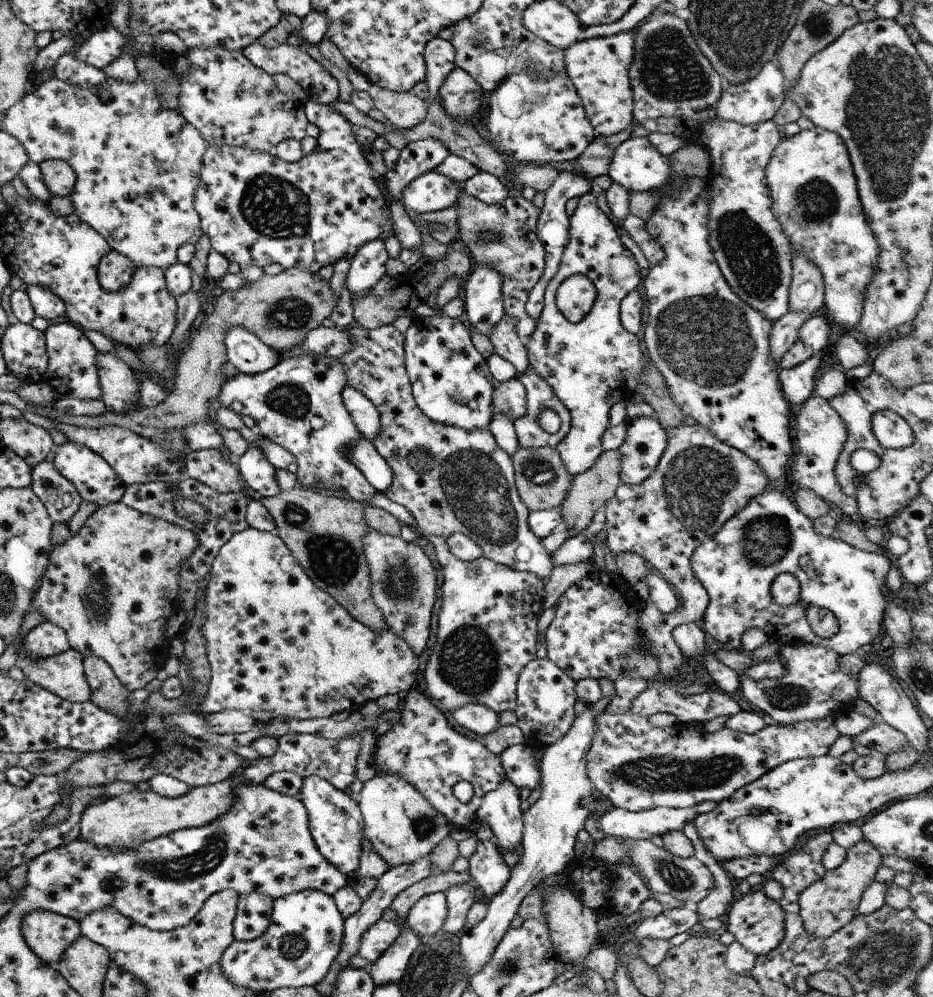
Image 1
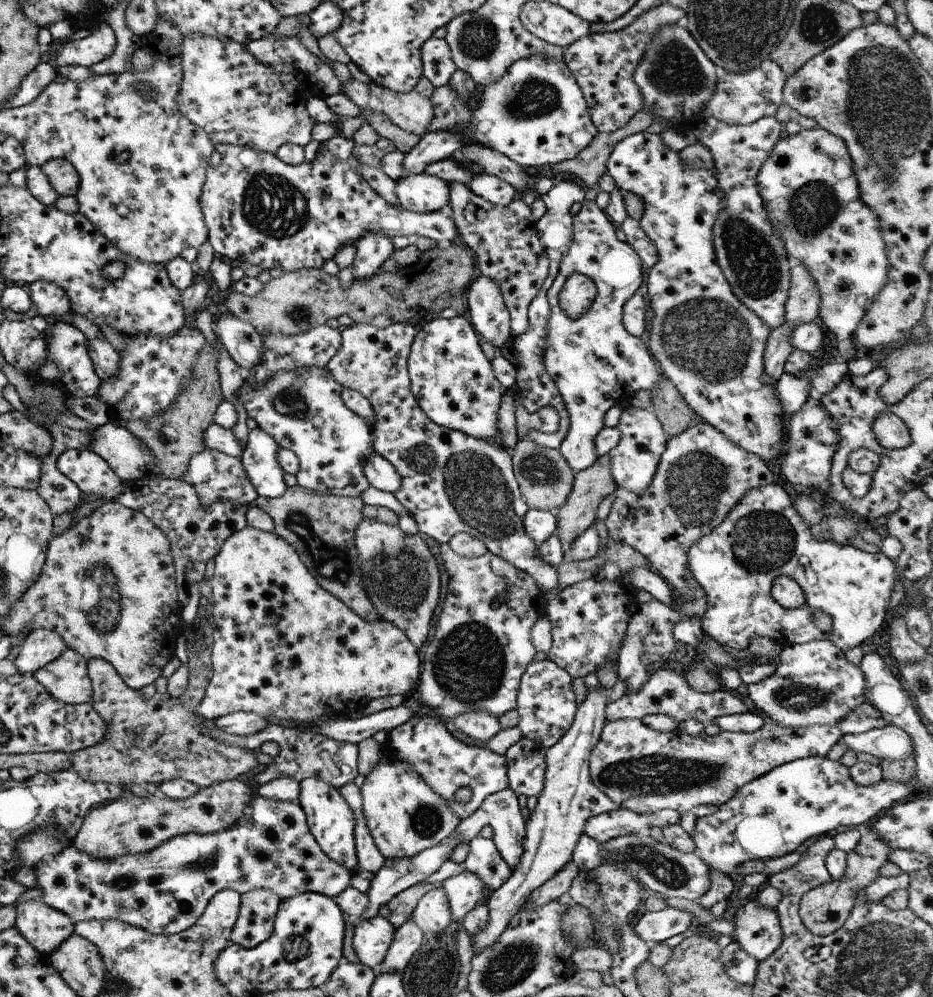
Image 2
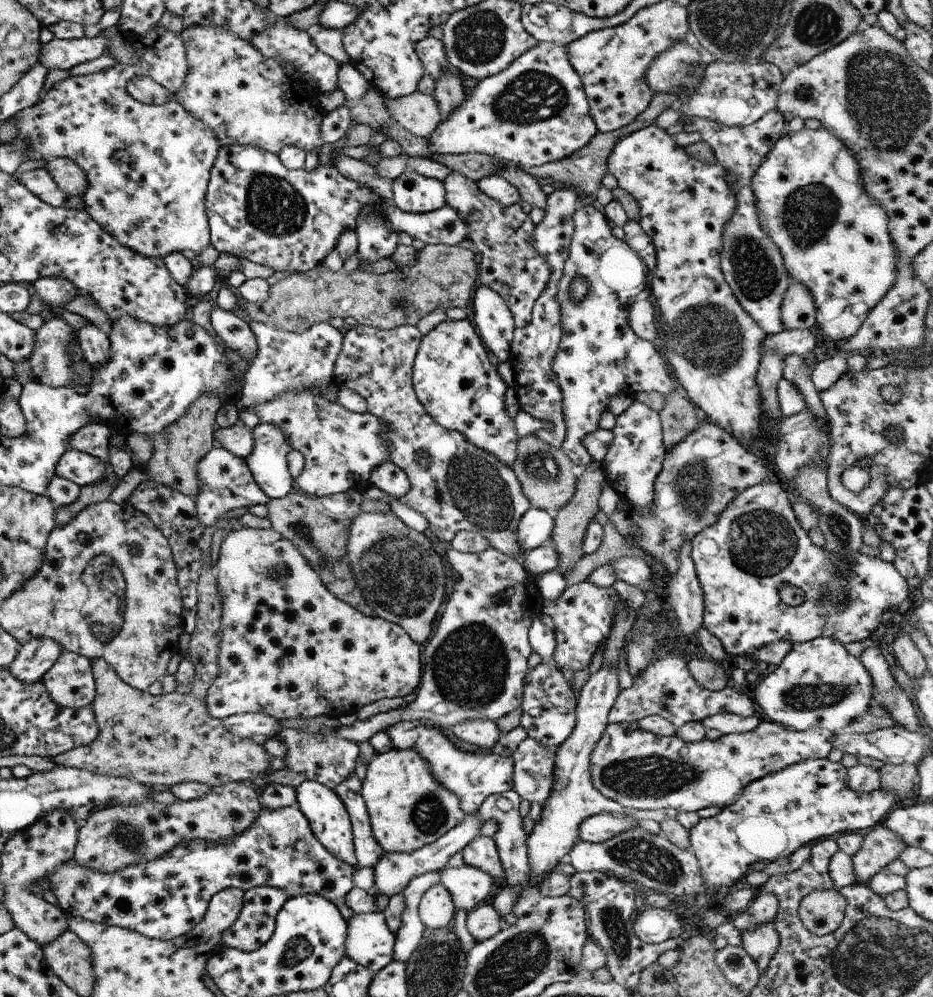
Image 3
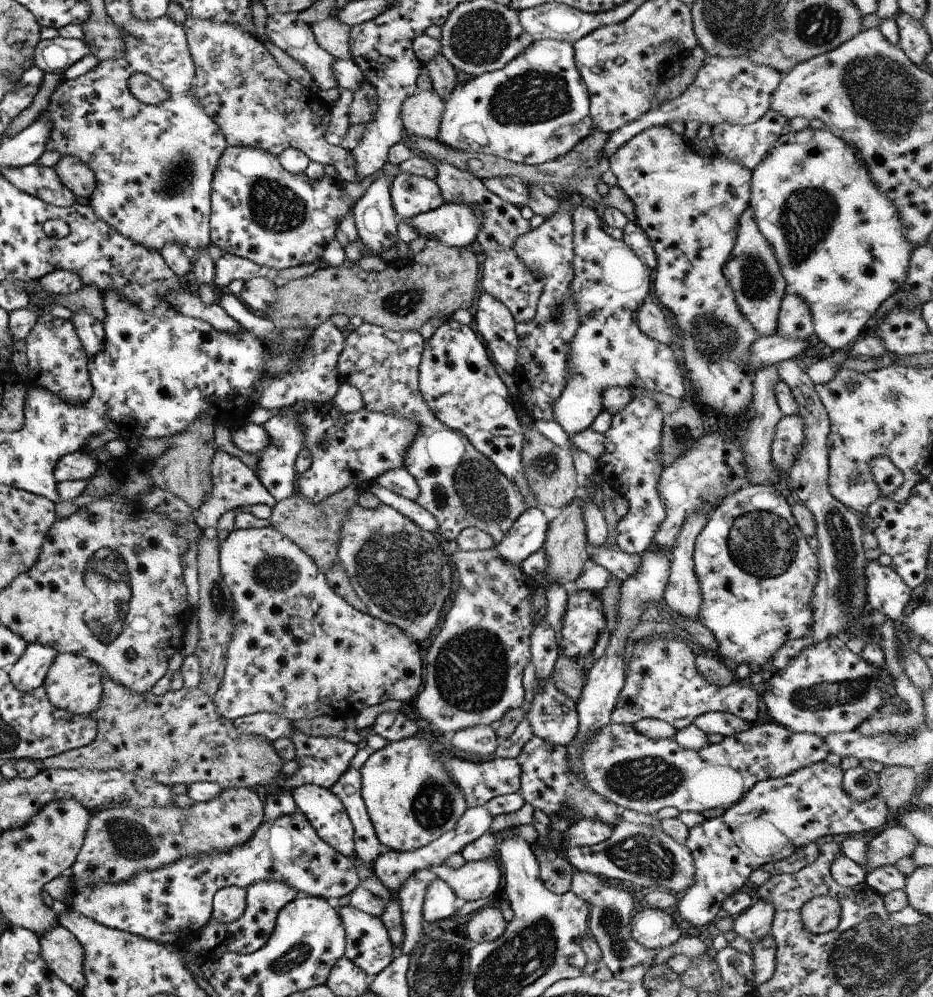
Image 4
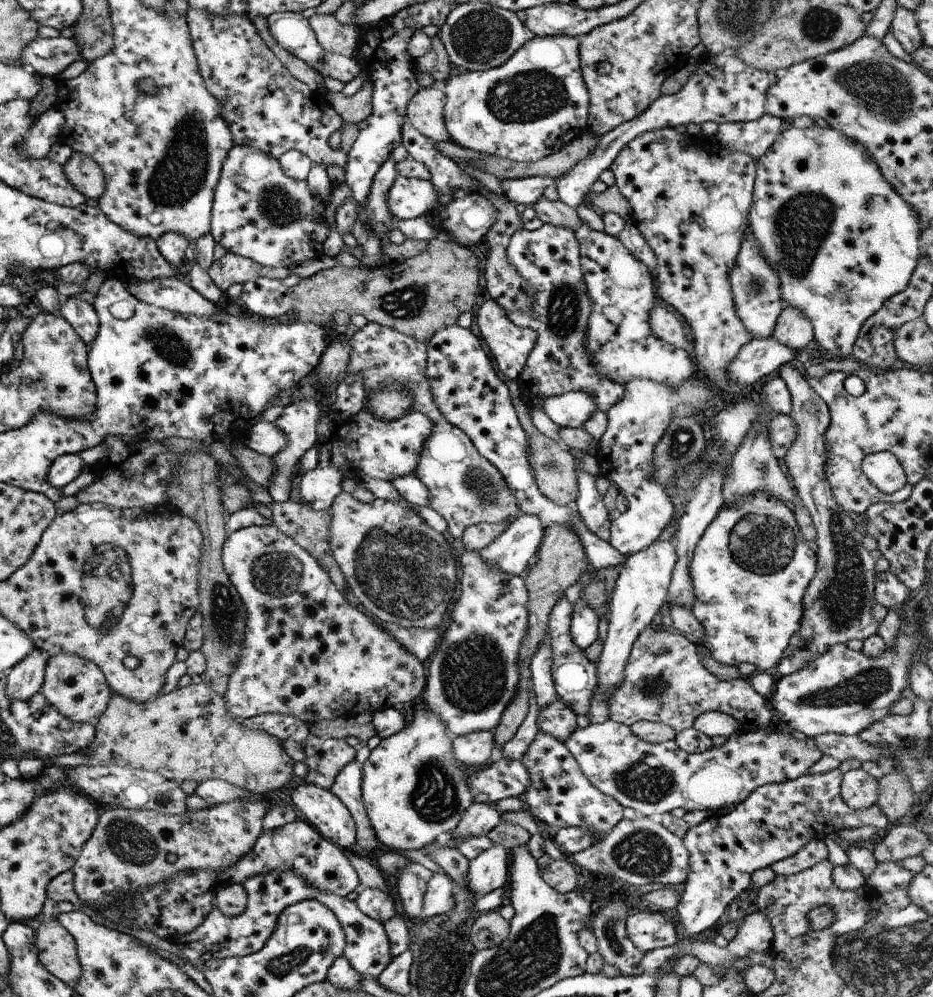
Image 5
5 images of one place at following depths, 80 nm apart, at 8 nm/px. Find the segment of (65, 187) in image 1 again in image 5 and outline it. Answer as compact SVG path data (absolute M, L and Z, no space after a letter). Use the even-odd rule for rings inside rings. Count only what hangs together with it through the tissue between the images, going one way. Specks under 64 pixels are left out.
M73 152L68 162L63 164L65 178L75 186L75 190L85 198L99 200L105 192L105 178L101 166L97 166L89 156Z

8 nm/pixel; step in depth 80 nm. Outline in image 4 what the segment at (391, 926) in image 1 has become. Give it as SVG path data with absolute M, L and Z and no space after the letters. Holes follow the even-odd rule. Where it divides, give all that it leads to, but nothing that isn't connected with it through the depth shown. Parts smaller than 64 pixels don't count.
M335 906L341 924L344 927L344 954L343 957L347 958L357 969L367 975L369 979L374 978L383 968L386 968L394 958L393 947L387 936L387 932L381 923L380 918L371 916L348 906Z

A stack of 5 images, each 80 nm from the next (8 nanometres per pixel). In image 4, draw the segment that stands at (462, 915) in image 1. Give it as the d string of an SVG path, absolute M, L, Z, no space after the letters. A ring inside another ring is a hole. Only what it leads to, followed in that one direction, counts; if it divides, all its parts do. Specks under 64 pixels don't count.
M498 851L493 858L467 862L457 870L443 865L429 866L429 870L453 890L458 903L500 894L503 883Z

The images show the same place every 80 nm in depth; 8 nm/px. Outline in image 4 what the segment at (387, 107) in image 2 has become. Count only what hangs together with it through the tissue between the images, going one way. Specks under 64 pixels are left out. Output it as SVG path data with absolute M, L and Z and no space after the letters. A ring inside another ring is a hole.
M435 90L418 91L401 104L403 129L425 139L436 140L444 103Z

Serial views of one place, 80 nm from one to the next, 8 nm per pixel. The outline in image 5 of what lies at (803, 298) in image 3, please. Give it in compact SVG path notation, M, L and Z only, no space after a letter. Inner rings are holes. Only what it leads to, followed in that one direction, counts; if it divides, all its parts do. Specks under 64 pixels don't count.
M783 306L771 338L793 350L796 355L803 356L811 346L809 341L813 339L811 324L799 310Z

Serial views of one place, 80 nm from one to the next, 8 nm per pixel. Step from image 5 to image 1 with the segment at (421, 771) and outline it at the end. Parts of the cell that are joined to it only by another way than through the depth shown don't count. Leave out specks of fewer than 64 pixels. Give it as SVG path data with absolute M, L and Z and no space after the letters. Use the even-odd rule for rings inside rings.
M375 774L371 780L363 782L355 801L363 820L362 837L367 838L373 852L381 856L387 867L411 864L429 855L450 834L445 818L429 800L425 800L413 784L393 774Z

